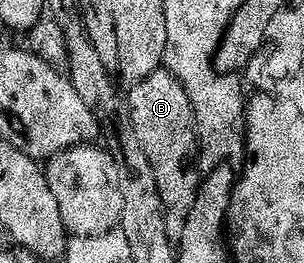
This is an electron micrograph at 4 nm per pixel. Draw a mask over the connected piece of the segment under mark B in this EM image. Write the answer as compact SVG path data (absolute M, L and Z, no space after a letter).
M168 70L152 72L128 90L131 126L135 126L135 138L139 138L139 143L147 150L147 158L151 158L151 170L155 170L159 198L163 198L165 207L167 238L177 246L183 238L183 226L187 226L189 211L195 206L197 189L203 179L199 171L199 141L191 98L187 98L187 90L179 78Z

